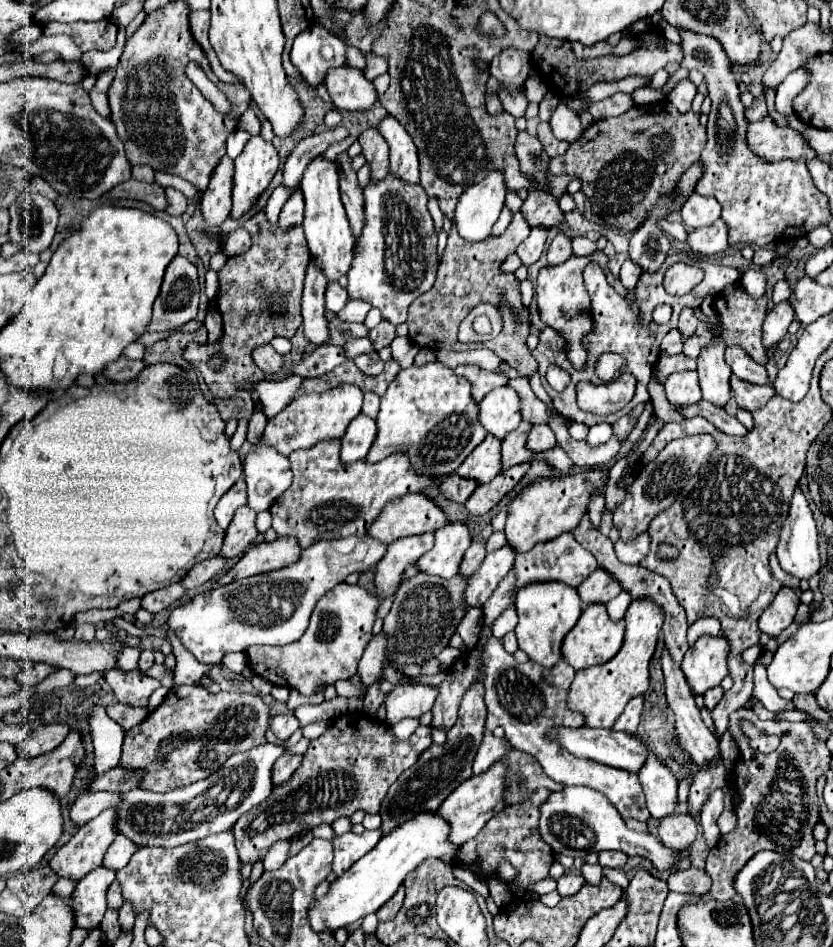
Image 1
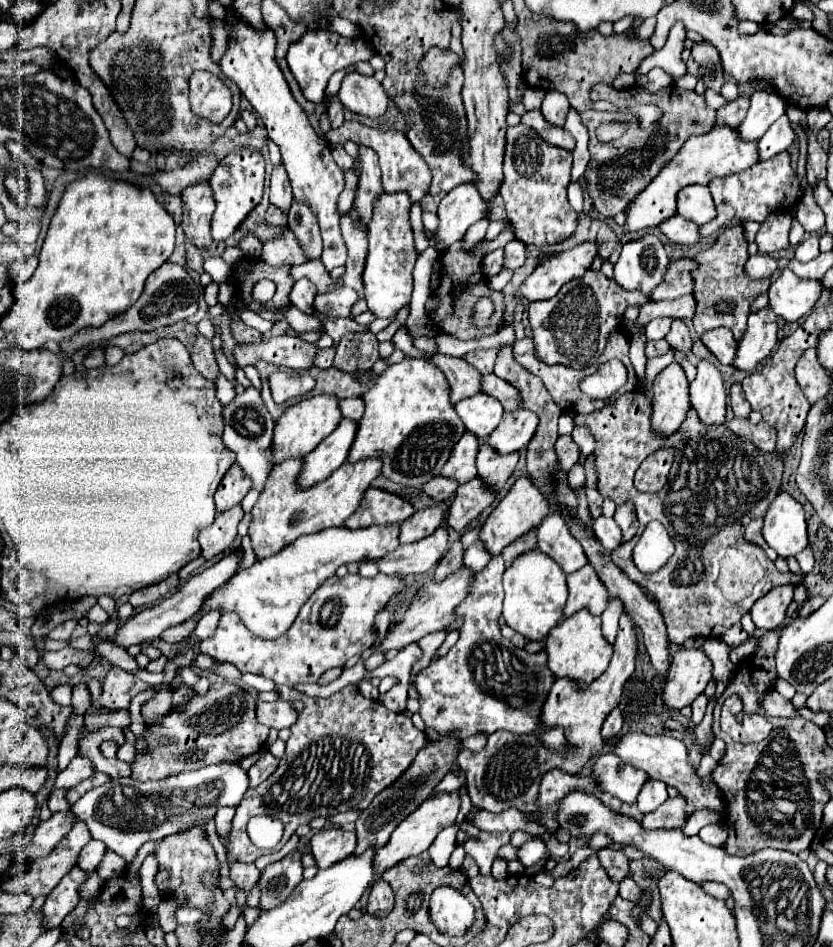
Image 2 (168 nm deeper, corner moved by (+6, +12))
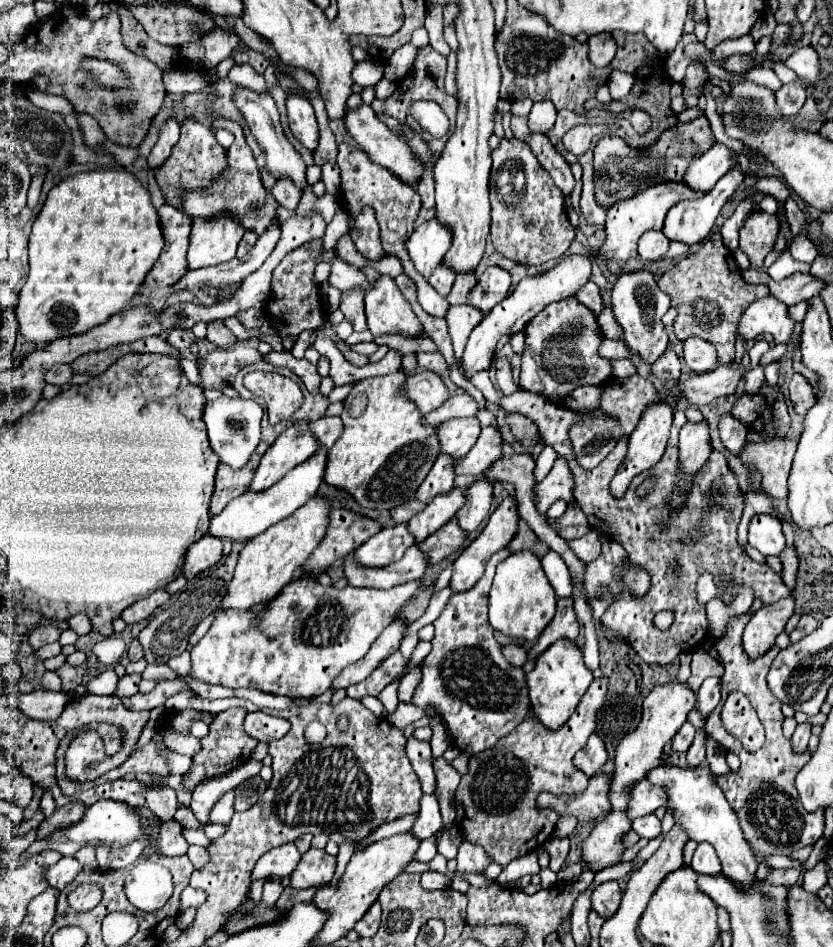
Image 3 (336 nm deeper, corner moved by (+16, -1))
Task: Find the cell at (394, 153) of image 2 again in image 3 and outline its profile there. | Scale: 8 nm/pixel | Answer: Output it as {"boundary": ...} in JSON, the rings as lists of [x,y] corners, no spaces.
{"boundary":[[[346,142],[338,144],[338,166],[340,166],[340,172],[342,172],[340,198],[344,200],[344,208],[348,210],[348,214],[354,216],[356,212],[360,212],[360,208],[364,204],[368,204],[368,206],[372,206],[376,210],[384,252],[398,256],[402,260],[402,264],[404,264],[404,272],[420,288],[420,282],[426,282],[426,280],[424,280],[424,276],[420,276],[420,272],[414,270],[414,264],[412,264],[412,260],[408,256],[408,250],[406,250],[406,242],[408,242],[408,238],[410,238],[410,234],[414,230],[414,220],[416,220],[418,210],[420,210],[420,194],[418,194],[418,190],[414,186],[402,182],[388,168],[372,162],[370,156],[364,150],[350,148],[350,144],[346,144]]]}

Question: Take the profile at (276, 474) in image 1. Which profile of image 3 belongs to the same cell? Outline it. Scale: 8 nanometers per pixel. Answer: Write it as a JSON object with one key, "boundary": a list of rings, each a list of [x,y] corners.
{"boundary":[[[222,396],[214,402],[208,402],[204,408],[204,422],[208,428],[208,438],[212,450],[220,456],[220,462],[228,464],[232,470],[240,470],[250,460],[252,452],[260,442],[260,420],[262,420],[262,406],[254,400],[244,398],[228,398]]]}

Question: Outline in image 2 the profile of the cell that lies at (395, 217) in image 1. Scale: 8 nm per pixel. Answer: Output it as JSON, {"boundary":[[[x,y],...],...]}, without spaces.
{"boundary":[[[384,193],[374,207],[374,217],[368,225],[370,251],[364,269],[364,291],[368,309],[376,317],[394,317],[402,307],[410,305],[412,269],[416,263],[416,249],[410,227],[410,199],[406,193]]]}

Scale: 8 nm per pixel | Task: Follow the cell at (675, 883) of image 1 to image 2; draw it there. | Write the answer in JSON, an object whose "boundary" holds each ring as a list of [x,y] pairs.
{"boundary":[[[702,883],[702,887],[710,893],[710,895],[714,895],[714,897],[718,897],[718,899],[722,899],[722,901],[726,901],[732,893],[728,891],[728,887],[726,885],[722,885],[722,883]]]}

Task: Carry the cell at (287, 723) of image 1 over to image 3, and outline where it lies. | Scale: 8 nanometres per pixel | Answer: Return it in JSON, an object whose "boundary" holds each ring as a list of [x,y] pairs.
{"boundary":[[[256,710],[256,712],[248,712],[248,716],[244,720],[244,730],[256,740],[272,742],[272,740],[286,736],[290,730],[290,724],[286,718],[270,716],[270,714]]]}

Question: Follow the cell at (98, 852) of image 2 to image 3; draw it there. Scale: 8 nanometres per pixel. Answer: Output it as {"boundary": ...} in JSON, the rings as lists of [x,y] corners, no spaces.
{"boundary":[[[62,858],[58,864],[48,868],[48,884],[52,888],[64,890],[80,872],[82,864],[76,858]]]}

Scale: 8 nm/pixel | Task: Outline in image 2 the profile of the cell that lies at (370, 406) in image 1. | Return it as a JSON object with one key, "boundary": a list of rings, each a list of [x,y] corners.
{"boundary":[[[360,397],[354,399],[340,399],[338,407],[342,411],[342,417],[350,417],[354,421],[358,421],[364,415],[364,401]]]}

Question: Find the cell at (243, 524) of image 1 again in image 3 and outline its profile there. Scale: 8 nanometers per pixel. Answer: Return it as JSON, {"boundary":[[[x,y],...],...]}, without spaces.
{"boundary":[[[204,534],[198,542],[194,542],[186,552],[184,576],[192,580],[200,572],[212,568],[222,560],[222,540],[210,534]]]}

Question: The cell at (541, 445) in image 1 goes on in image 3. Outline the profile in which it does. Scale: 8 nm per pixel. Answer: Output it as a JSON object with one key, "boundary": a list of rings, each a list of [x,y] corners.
{"boundary":[[[494,426],[482,428],[482,434],[474,448],[466,454],[464,460],[458,460],[456,464],[456,474],[472,474],[480,476],[486,472],[500,456],[504,454],[504,438],[502,432]]]}

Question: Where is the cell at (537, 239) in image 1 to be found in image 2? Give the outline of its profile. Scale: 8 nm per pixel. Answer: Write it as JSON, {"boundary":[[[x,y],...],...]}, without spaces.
{"boundary":[[[518,239],[506,243],[504,247],[504,267],[506,269],[518,269],[524,265],[524,259],[526,259],[526,245]]]}

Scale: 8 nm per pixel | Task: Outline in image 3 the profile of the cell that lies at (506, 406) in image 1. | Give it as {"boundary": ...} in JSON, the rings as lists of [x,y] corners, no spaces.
{"boundary":[[[452,418],[438,426],[438,436],[442,444],[442,452],[452,458],[462,458],[470,452],[480,436],[480,420],[478,418]]]}

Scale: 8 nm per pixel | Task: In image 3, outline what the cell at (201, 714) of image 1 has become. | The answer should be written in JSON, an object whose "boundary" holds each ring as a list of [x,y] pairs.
{"boundary":[[[230,708],[230,710],[224,710],[224,712],[220,712],[220,714],[214,716],[214,720],[210,722],[210,732],[208,732],[208,736],[204,736],[204,738],[200,740],[200,746],[202,746],[200,752],[194,754],[192,766],[190,766],[188,774],[182,776],[182,786],[184,786],[186,790],[194,792],[200,782],[204,782],[204,780],[208,780],[208,778],[224,776],[224,774],[228,774],[230,770],[234,770],[234,768],[238,768],[240,764],[244,764],[244,762],[252,756],[252,752],[254,752],[258,740],[252,738],[252,736],[248,736],[248,734],[244,732],[244,728],[242,728],[244,716],[246,716],[246,710],[244,710],[244,708]]]}

